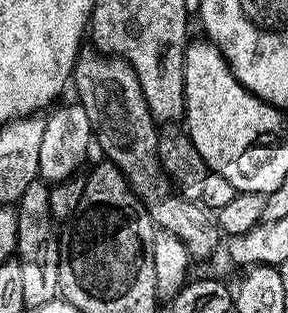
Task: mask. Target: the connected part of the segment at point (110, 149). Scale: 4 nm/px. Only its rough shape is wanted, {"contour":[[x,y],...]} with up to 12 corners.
{"contour":[[85,45],[71,87],[96,146],[194,260],[217,220],[157,156],[135,69]]}

